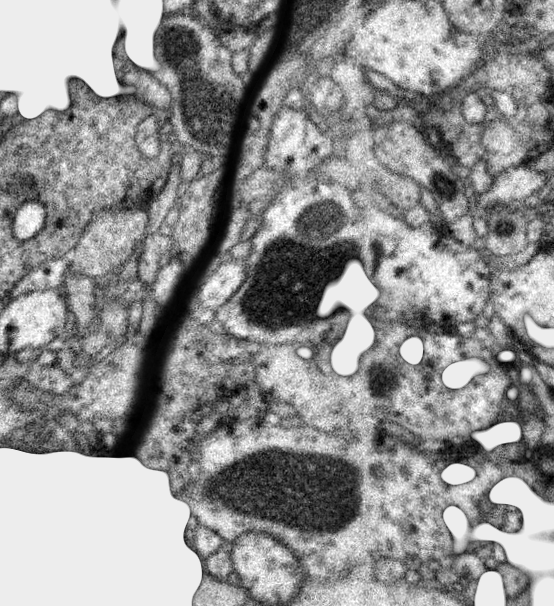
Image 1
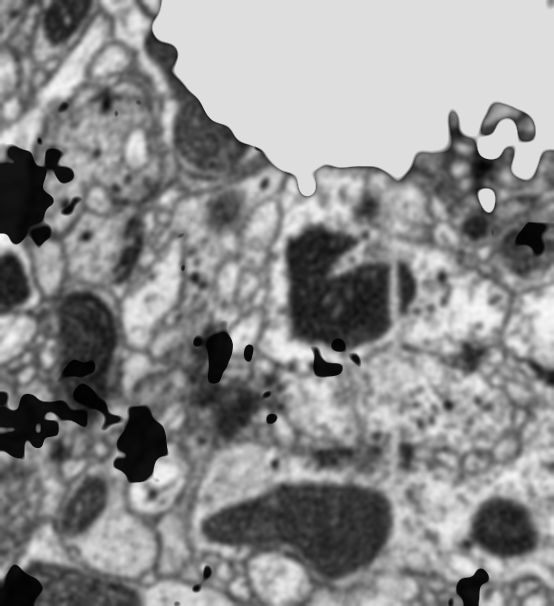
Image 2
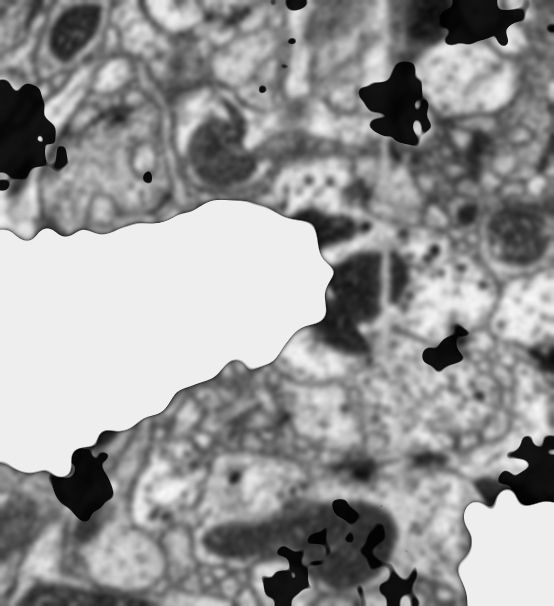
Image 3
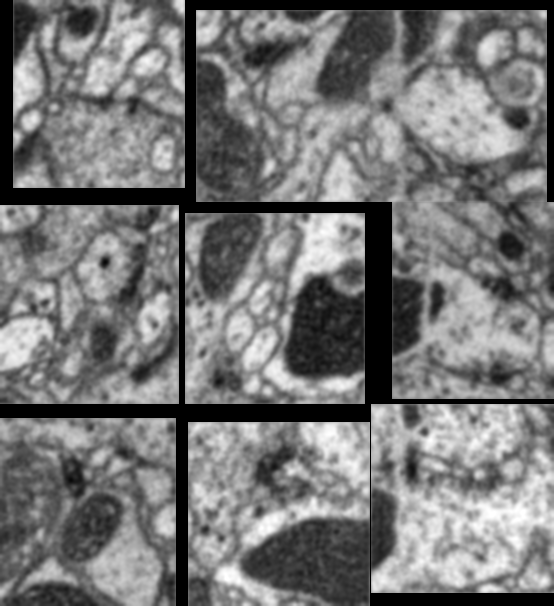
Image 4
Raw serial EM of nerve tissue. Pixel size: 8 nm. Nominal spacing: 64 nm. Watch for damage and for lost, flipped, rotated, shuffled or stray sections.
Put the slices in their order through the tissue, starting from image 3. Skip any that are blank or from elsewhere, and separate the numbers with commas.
3, 2, 4, 1

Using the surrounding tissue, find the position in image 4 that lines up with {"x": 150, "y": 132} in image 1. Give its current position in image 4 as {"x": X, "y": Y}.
{"x": 168, "y": 149}

